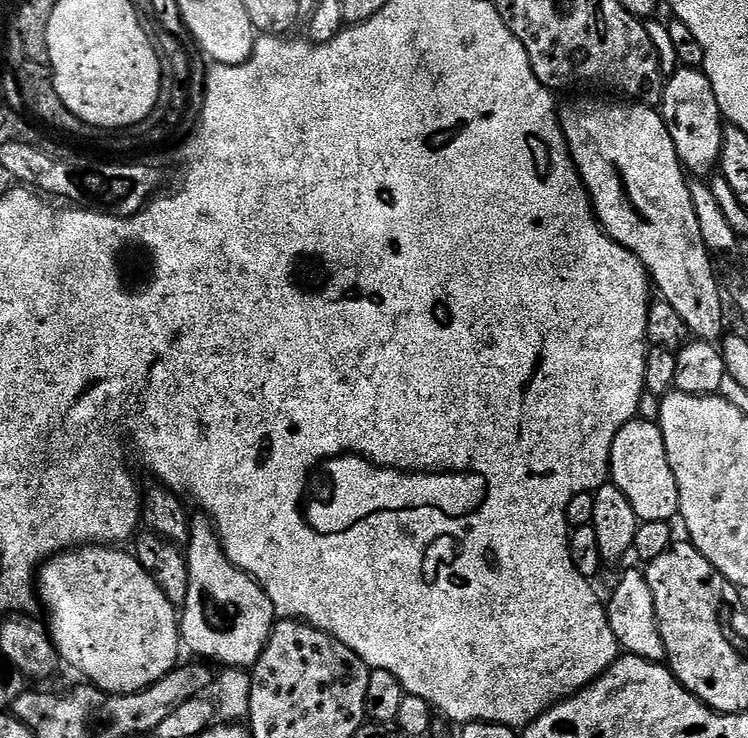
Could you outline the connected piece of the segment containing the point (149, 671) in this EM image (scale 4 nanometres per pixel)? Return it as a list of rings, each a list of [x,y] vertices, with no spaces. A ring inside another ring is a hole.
[[[93,544],[91,546],[81,546],[69,551],[60,553],[59,556],[53,556],[52,559],[44,561],[38,572],[38,600],[48,611],[48,620],[46,619],[46,628],[50,633],[52,647],[56,649],[61,661],[72,668],[77,668],[84,675],[83,679],[87,683],[101,688],[103,692],[111,692],[114,696],[125,696],[134,694],[149,688],[154,682],[166,678],[181,663],[180,652],[182,653],[182,641],[180,639],[180,617],[178,615],[177,605],[172,604],[166,594],[162,594],[162,586],[146,574],[146,570],[136,561],[135,555],[131,551],[123,552],[125,549],[120,546],[105,546],[102,544]]]

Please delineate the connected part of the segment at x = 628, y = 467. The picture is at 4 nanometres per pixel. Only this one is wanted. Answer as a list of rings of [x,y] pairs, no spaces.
[[[637,418],[618,430],[612,447],[610,480],[622,490],[622,494],[626,494],[630,506],[634,506],[637,521],[672,522],[677,519],[680,510],[678,486],[674,470],[670,470],[670,458],[666,458],[666,442],[659,423],[652,421],[651,424]]]

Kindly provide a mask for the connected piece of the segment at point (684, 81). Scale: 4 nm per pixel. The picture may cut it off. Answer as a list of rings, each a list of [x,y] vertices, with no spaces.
[[[677,68],[664,85],[662,115],[685,169],[689,173],[696,172],[692,174],[711,173],[720,163],[725,121],[720,115],[718,98],[714,98],[714,86],[708,81],[708,75],[699,68]]]

